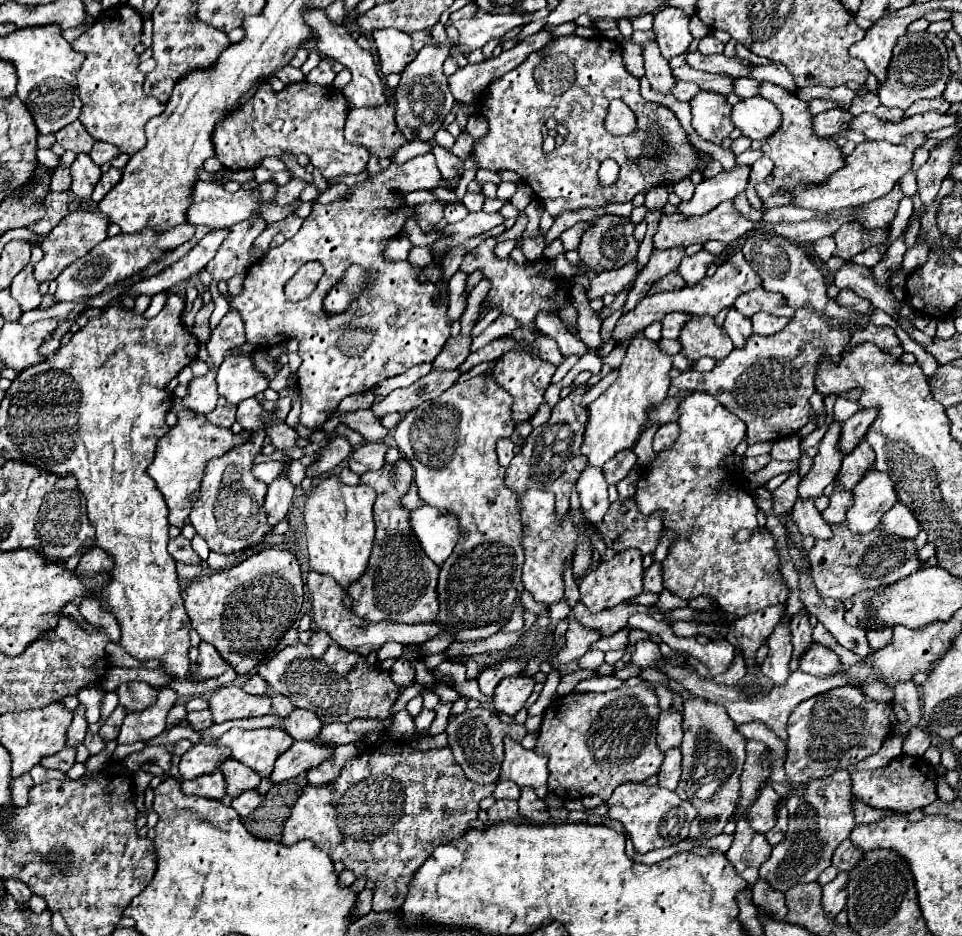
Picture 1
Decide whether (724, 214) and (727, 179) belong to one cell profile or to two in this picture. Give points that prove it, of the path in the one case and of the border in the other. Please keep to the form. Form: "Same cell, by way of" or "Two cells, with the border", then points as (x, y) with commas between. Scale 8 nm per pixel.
Two cells, with the border (680, 213), (685, 214), (686, 216), (700, 217), (704, 214), (709, 214), (714, 208), (716, 208), (716, 206), (719, 206), (722, 202), (733, 200)

